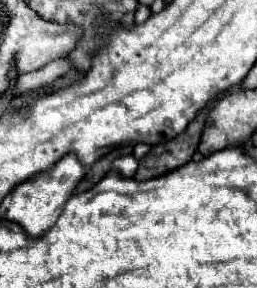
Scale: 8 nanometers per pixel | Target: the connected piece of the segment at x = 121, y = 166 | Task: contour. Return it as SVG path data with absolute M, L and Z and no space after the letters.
M130 154L130 156L122 156L122 158L116 158L112 162L112 170L120 172L124 178L132 178L136 174L136 168L138 168L138 160Z

